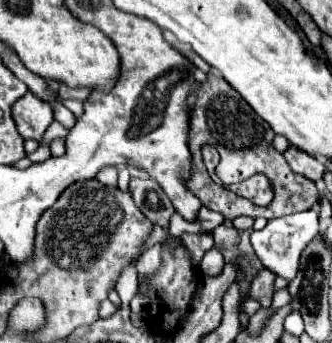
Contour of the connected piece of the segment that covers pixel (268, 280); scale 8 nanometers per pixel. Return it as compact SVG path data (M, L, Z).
M267 268L259 270L253 280L249 282L249 288L247 288L247 296L257 300L263 308L267 308L273 300L273 282L275 282L275 274L269 272Z

